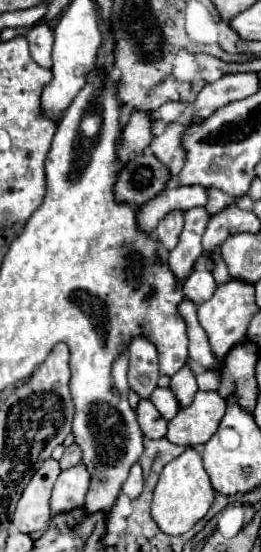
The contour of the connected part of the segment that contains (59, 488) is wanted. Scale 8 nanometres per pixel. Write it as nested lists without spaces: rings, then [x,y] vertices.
[[[83,462],[79,466],[73,466],[71,470],[63,470],[55,482],[53,496],[51,496],[53,514],[83,506],[85,494],[89,490],[89,480],[91,474],[87,466],[83,466]]]

